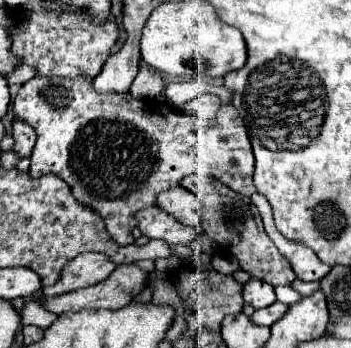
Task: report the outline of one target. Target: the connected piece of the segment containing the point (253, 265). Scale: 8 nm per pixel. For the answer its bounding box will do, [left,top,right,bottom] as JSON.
[180,174,296,286]

